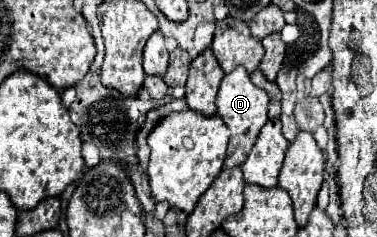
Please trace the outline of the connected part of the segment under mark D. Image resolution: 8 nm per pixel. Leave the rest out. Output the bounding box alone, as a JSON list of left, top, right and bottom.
[217,66,269,168]

